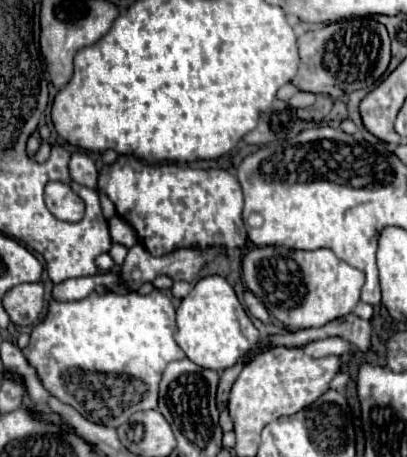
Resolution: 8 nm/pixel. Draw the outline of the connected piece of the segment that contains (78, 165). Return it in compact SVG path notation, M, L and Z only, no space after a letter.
M72 153L70 157L70 179L74 183L86 185L90 189L96 189L96 181L98 181L98 171L94 161L86 155L86 153Z

